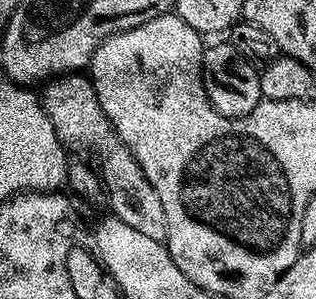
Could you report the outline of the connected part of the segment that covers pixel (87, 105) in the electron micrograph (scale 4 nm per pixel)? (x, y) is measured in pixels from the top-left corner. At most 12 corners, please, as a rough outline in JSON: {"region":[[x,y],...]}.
{"region":[[86,74],[40,99],[63,142],[94,136],[117,219],[165,241],[168,218],[140,162],[112,131]]}

